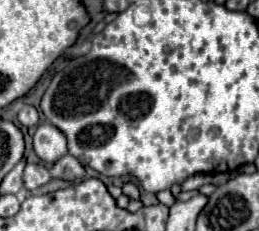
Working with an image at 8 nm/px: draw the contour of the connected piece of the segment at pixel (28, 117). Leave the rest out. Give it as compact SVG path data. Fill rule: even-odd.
M25 106L25 108L21 108L17 116L19 116L19 124L25 126L25 128L37 126L37 122L39 122L39 114L37 114L37 110L35 110L33 106Z

